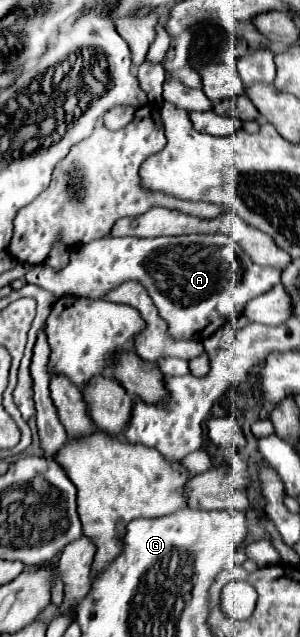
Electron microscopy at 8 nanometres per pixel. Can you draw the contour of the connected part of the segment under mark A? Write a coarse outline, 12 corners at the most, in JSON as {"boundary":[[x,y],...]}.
{"boundary":[[222,232],[100,238],[26,280],[100,300],[136,280],[206,340],[280,270]]}

